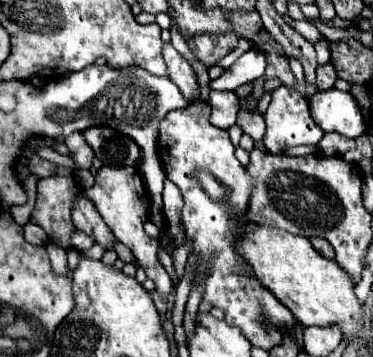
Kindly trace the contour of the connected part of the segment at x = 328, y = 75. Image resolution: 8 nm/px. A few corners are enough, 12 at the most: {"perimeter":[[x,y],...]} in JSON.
{"perimeter":[[331,63],[317,65],[317,89],[331,89],[337,73]]}

